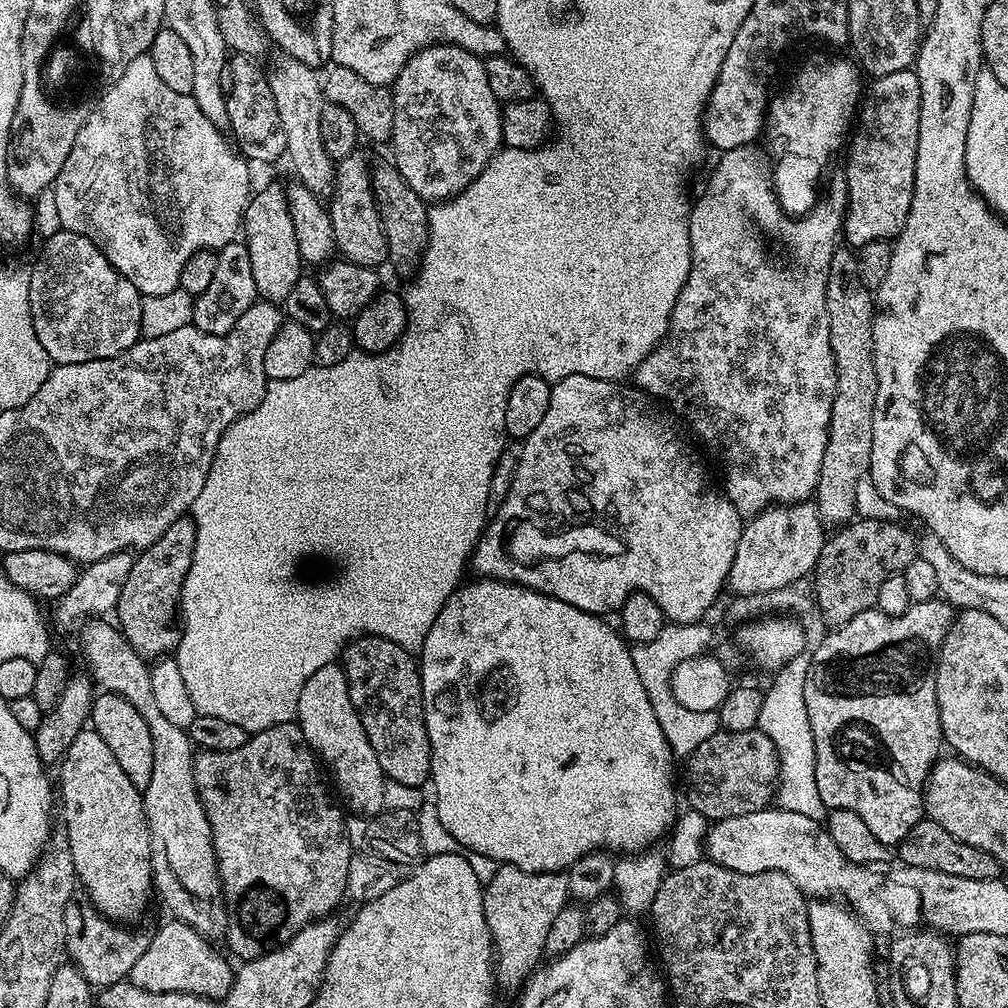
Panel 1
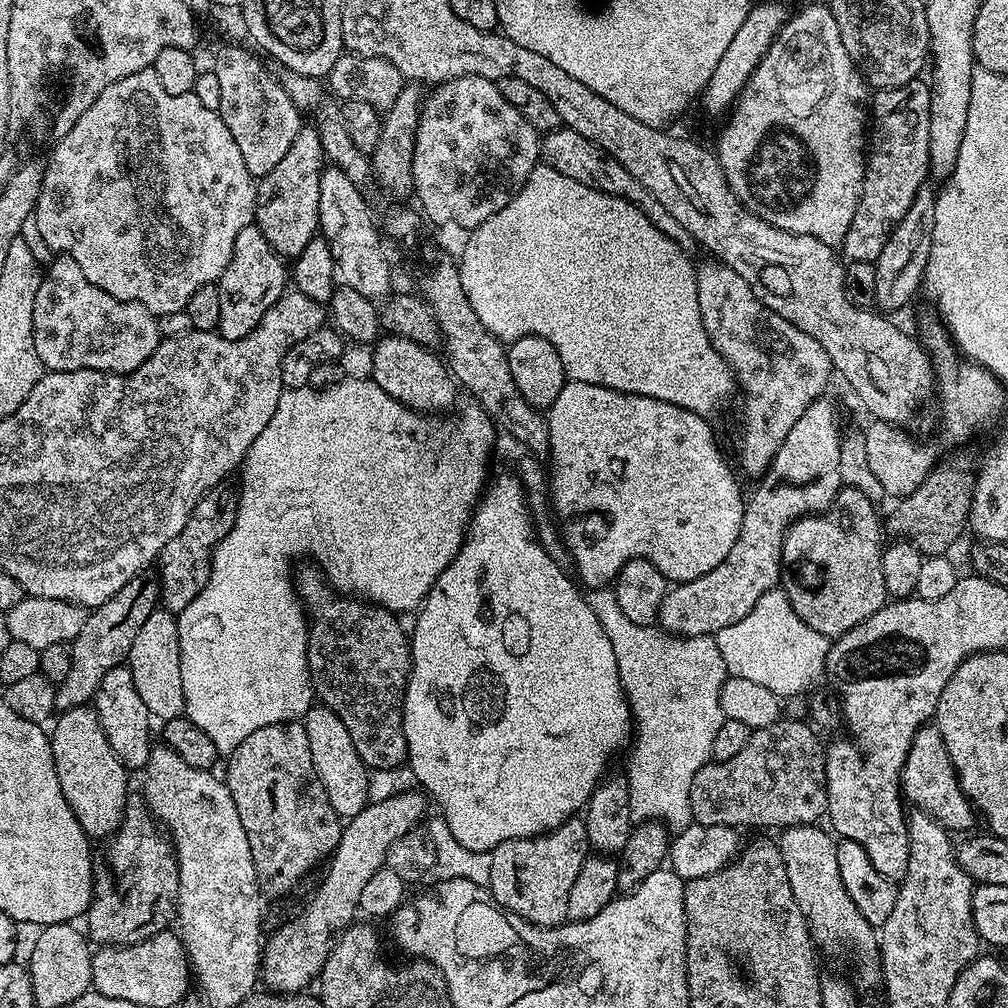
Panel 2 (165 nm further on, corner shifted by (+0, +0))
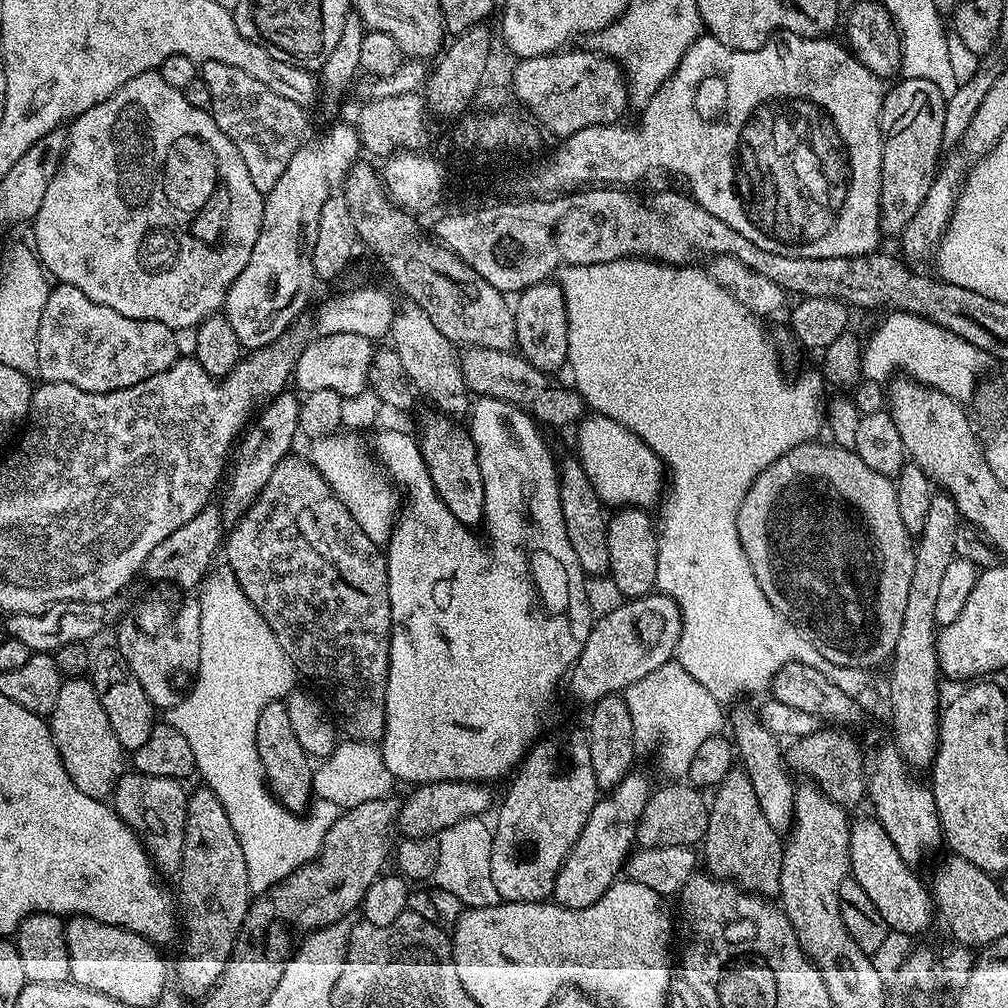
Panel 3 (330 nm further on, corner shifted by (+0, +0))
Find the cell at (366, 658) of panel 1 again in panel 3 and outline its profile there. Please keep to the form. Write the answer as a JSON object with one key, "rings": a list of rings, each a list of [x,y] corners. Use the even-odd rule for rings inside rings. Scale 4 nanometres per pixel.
{"rings":[[[289,454],[285,460],[274,466],[274,474],[270,474],[270,480],[266,486],[262,486],[262,492],[246,510],[246,514],[237,524],[231,525],[229,534],[222,544],[222,556],[228,559],[227,571],[234,574],[242,594],[250,598],[254,610],[262,614],[264,621],[270,626],[274,638],[278,638],[278,646],[288,656],[288,661],[296,667],[301,677],[309,676],[320,688],[325,688],[332,695],[340,716],[344,719],[344,728],[349,737],[354,740],[364,740],[367,744],[376,744],[384,739],[384,727],[386,726],[386,682],[388,681],[388,659],[390,658],[390,638],[392,637],[392,615],[390,614],[390,594],[388,593],[388,557],[382,551],[381,545],[374,543],[370,537],[354,522],[350,510],[334,494],[334,490],[322,478],[322,474],[314,467],[311,459],[304,460],[297,454]]]}

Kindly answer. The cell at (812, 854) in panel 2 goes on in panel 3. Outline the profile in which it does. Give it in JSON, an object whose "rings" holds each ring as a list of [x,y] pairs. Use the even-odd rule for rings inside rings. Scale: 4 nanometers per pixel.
{"rings":[[[748,702],[737,703],[737,708],[730,712],[730,736],[734,741],[734,752],[739,763],[740,760],[744,763],[742,771],[750,778],[750,786],[754,786],[754,795],[758,798],[758,806],[762,806],[762,814],[766,814],[766,822],[770,822],[776,832],[784,834],[791,829],[792,819],[796,817],[797,785],[792,784],[793,777],[786,767],[781,741],[774,734],[770,734],[770,730],[766,730],[760,720],[759,711],[744,703]]]}

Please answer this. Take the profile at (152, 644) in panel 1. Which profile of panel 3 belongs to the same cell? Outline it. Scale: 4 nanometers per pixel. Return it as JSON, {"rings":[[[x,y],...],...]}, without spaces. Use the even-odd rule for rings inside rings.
{"rings":[[[285,390],[278,393],[263,405],[264,410],[262,408],[259,411],[251,426],[243,433],[234,452],[234,463],[230,468],[232,478],[228,482],[228,489],[225,490],[224,497],[218,501],[220,519],[225,525],[231,526],[240,521],[262,492],[262,486],[266,486],[266,482],[270,480],[270,474],[274,474],[274,466],[278,466],[278,462],[285,460],[293,451],[292,443],[298,439],[300,431],[301,401],[301,397],[295,391]]]}

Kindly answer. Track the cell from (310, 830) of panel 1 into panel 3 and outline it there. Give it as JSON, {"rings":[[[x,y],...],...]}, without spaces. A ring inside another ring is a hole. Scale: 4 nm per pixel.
{"rings":[[[275,700],[262,706],[262,714],[256,727],[256,745],[258,758],[264,767],[264,779],[268,781],[272,795],[292,812],[303,813],[314,800],[312,790],[314,764],[308,752],[302,750],[302,742],[298,742],[294,726],[290,726],[290,714],[284,700]]]}

